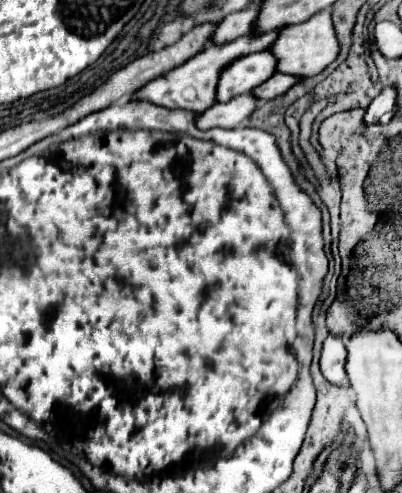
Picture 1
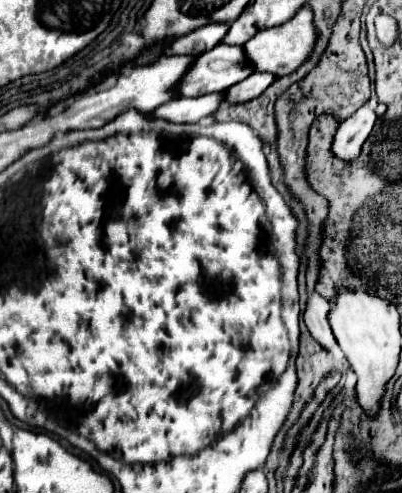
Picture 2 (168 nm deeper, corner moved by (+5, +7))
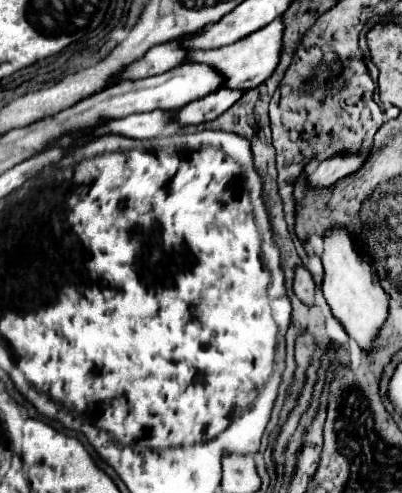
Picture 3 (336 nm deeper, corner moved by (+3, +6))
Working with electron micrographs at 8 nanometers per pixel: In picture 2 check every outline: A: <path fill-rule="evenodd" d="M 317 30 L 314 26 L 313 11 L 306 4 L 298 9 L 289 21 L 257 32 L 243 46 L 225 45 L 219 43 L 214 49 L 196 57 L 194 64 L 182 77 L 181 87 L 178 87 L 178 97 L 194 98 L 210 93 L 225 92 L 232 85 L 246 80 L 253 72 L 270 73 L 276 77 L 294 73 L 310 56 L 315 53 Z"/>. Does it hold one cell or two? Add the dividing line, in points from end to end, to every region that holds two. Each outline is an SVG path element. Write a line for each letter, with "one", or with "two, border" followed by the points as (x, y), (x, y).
A: two, border (243, 46), (242, 50), (252, 64), (254, 71)

